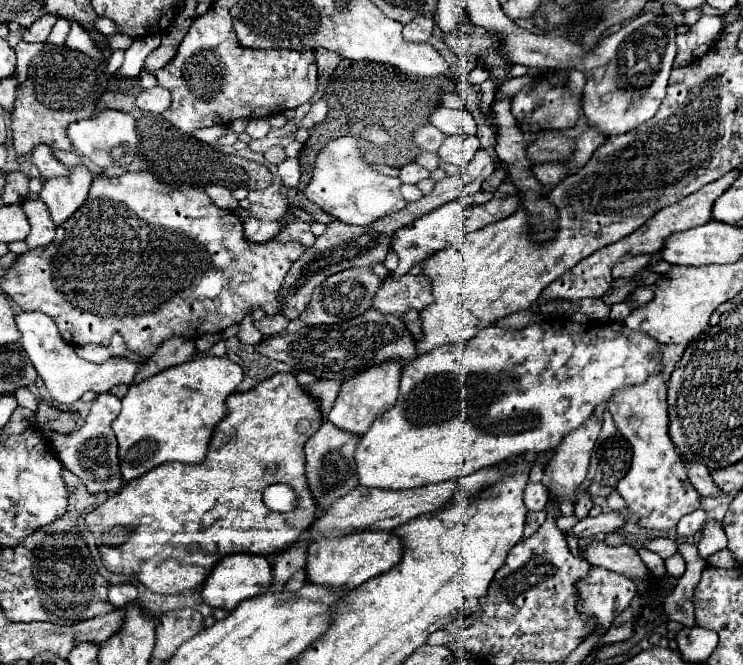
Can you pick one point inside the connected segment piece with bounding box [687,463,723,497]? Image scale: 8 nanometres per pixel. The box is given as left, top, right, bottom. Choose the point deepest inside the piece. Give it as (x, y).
(699, 476)

